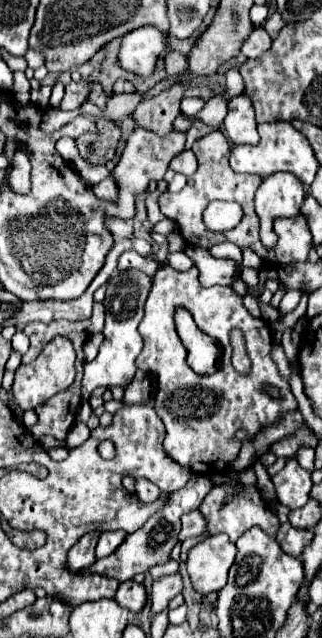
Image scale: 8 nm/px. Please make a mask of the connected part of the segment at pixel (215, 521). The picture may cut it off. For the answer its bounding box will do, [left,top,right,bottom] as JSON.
[199,485,279,543]

